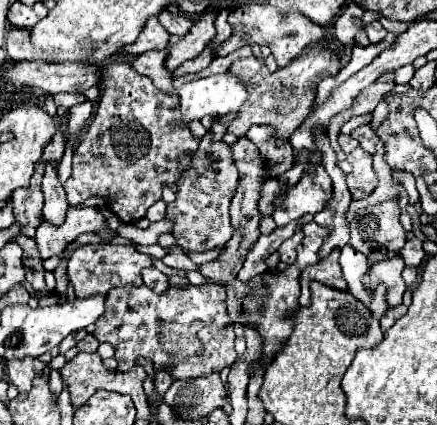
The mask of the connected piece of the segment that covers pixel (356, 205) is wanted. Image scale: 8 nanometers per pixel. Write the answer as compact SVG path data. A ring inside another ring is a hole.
M382 143L378 145L378 155L374 155L374 171L380 175L378 179L378 187L372 195L368 195L368 199L362 199L362 201L352 201L348 211L346 211L346 221L352 223L354 215L358 209L362 207L368 207L372 203L380 203L380 201L388 201L388 199L396 199L398 197L398 191L400 191L400 181L394 177L394 171L386 165L384 161L384 147Z

